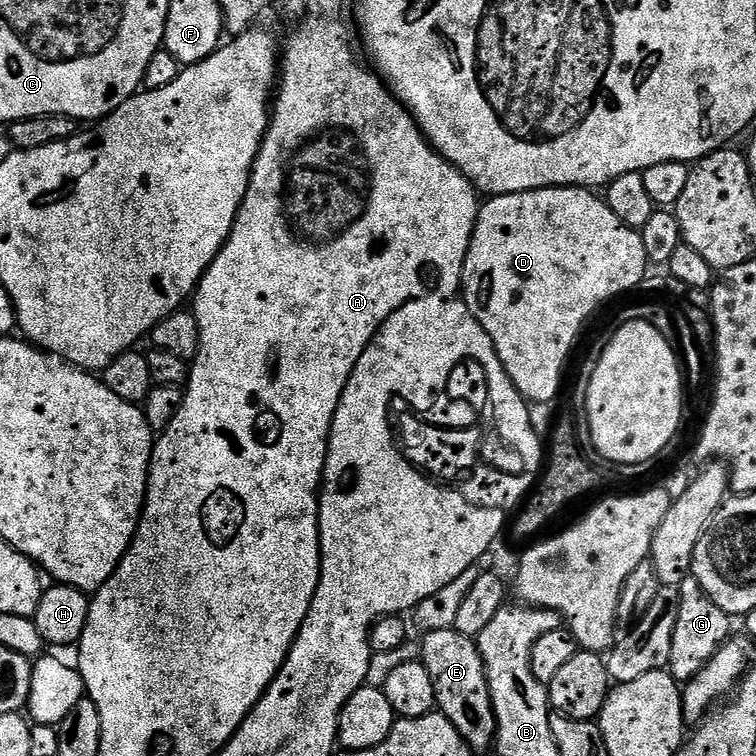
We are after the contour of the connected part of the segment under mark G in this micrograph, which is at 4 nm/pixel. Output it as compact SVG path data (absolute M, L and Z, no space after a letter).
M690 575L680 583L680 601L678 602L678 626L674 626L674 646L670 646L670 662L667 671L671 672L677 682L693 680L733 635L733 617L729 616L718 602L706 590L702 590L702 582Z

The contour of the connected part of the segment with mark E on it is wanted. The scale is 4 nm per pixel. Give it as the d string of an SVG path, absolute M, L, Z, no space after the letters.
M455 628L423 633L422 663L434 682L436 708L454 722L458 734L462 734L473 753L491 753L496 743L496 715L479 643Z

